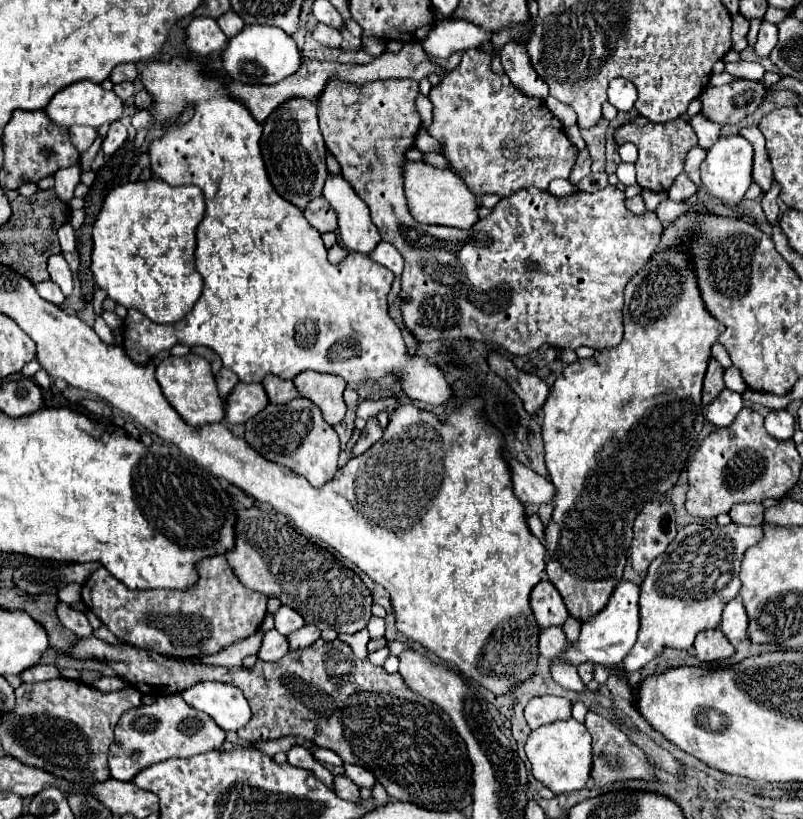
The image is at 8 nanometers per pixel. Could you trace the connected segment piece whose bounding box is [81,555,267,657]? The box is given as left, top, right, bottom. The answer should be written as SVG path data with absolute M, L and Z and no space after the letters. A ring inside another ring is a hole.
M223 555L197 563L197 581L185 591L149 589L131 591L105 567L99 567L81 587L83 603L109 627L109 631L135 647L155 649L167 657L203 657L253 635L265 617L267 597L239 583Z

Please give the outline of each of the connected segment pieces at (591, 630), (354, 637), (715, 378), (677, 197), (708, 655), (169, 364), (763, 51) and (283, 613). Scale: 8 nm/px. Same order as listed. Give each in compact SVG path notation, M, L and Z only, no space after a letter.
M621 581L609 597L607 609L601 609L593 617L581 623L581 633L575 643L567 643L567 649L557 657L557 661L565 661L573 667L579 667L585 661L617 665L631 645L635 645L635 637L639 631L639 587L631 581Z
M361 629L357 633L341 633L341 641L347 641L357 657L367 657L367 641L369 641L369 631Z
M711 357L709 359L709 369L705 373L705 383L703 383L703 405L709 405L725 387L723 383L723 367Z
M681 173L675 179L675 183L671 185L671 189L669 189L669 199L673 199L673 201L687 201L695 193L697 193L695 183L685 173Z
M707 629L697 633L693 649L701 661L717 661L717 659L731 657L735 653L735 647L727 641L721 629Z
M189 353L185 357L167 357L157 367L157 381L163 389L163 395L173 405L173 409L193 427L219 423L223 421L223 401L217 393L217 383L211 373L211 365L205 357Z
M763 21L759 35L757 35L757 43L755 43L755 53L759 57L769 57L769 53L778 43L778 28L773 23Z
M281 605L279 611L275 613L275 629L277 629L279 633L283 633L283 635L289 635L289 633L301 629L303 625L305 625L303 617L301 617L297 611L293 611L291 607Z

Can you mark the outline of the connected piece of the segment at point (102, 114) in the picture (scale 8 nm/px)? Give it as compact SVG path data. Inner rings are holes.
M77 81L77 83L69 85L69 87L61 89L59 93L55 93L55 97L49 101L49 105L43 111L47 113L47 117L55 125L63 125L63 127L71 127L71 125L91 125L91 127L97 129L103 123L113 123L113 121L121 119L123 101L113 91L105 91L97 83Z

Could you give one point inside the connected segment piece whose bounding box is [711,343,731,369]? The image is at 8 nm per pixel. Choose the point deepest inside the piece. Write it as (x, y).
(718, 351)

